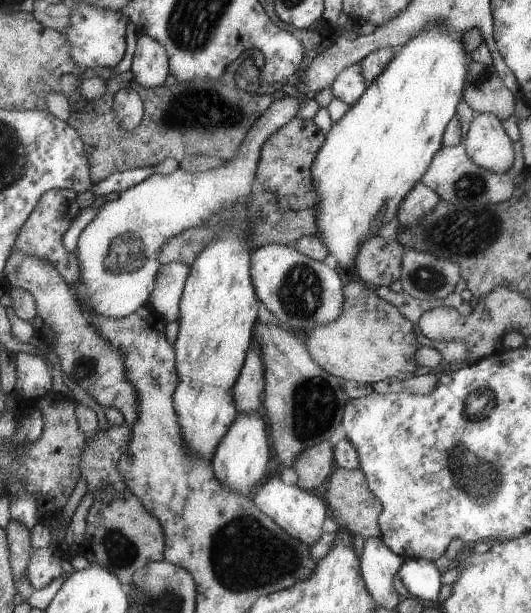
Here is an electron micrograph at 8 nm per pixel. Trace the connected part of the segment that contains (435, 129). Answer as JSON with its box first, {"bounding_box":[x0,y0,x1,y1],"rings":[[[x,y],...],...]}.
{"bounding_box":[311,19,470,270],"rings":[[[444,19],[436,23],[425,24],[409,41],[401,46],[400,53],[394,52],[391,61],[387,64],[387,68],[379,74],[373,81],[367,84],[367,89],[364,90],[363,96],[359,98],[342,117],[331,124],[330,130],[326,135],[326,140],[322,144],[322,148],[318,150],[314,162],[311,166],[311,178],[314,180],[315,190],[319,192],[318,201],[315,206],[315,218],[318,224],[318,237],[321,243],[326,247],[328,254],[327,261],[331,262],[335,267],[346,270],[355,264],[355,256],[358,253],[359,246],[369,238],[375,237],[380,226],[384,226],[394,218],[398,212],[400,201],[407,196],[408,192],[414,188],[419,178],[426,172],[428,165],[431,164],[432,157],[438,152],[441,146],[441,138],[448,121],[452,116],[455,116],[456,103],[462,98],[462,90],[464,82],[466,82],[466,74],[468,74],[467,66],[470,65],[470,56],[464,52],[461,40],[454,40],[448,30],[447,22]]]}

